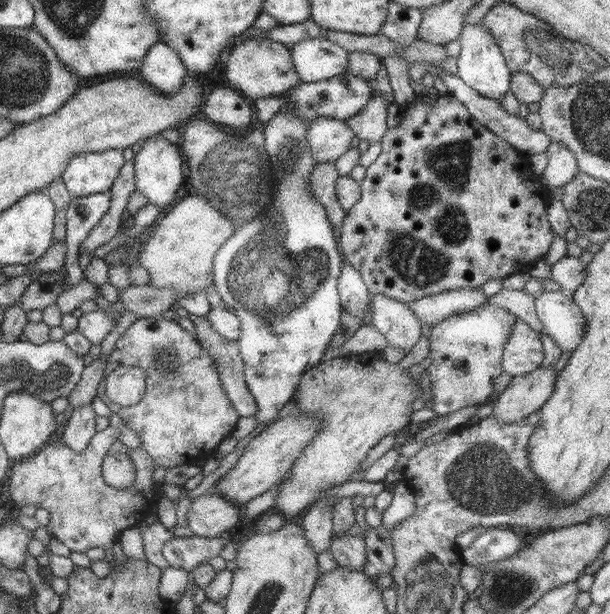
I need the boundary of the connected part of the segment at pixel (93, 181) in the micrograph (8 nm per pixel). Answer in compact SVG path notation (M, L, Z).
M108 149L73 157L62 177L68 191L74 197L108 192L126 163L122 153L120 149Z

